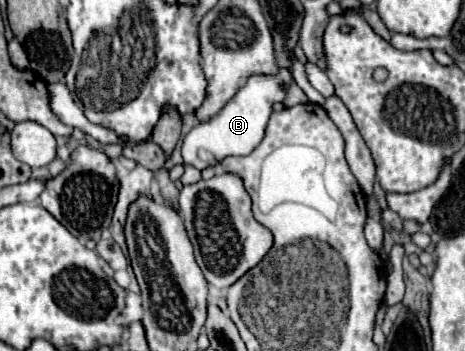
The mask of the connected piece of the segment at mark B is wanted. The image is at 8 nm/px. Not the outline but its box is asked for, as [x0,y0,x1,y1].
[182,68,292,170]

